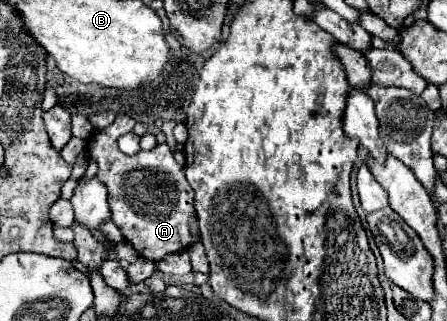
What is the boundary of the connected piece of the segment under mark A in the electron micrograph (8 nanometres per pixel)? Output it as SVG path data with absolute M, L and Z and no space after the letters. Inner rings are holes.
M117 115L115 121L91 135L87 141L89 159L99 165L97 179L105 183L109 191L109 207L113 213L113 221L121 227L125 239L133 245L133 249L151 261L161 261L169 253L177 253L187 249L193 243L189 231L189 217L193 215L193 191L183 175L183 167L179 167L173 159L173 151L163 143L153 151L141 151L137 155L125 155L117 147L117 139L123 133L133 131L135 119L129 115Z

